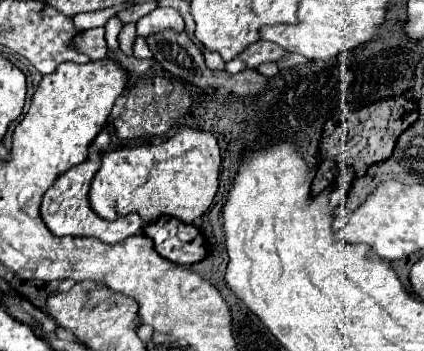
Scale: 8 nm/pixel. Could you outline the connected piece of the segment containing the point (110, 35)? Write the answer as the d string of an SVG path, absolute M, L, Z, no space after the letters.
M115 16L105 24L105 40L107 40L111 50L119 50L117 34L119 34L121 28L123 28L123 24L119 24L119 20Z

